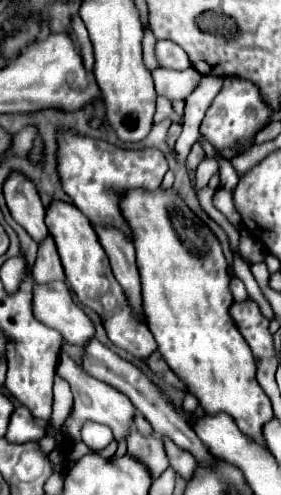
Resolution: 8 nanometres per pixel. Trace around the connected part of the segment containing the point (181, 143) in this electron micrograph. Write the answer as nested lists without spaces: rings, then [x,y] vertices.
[[[201,76],[199,84],[195,90],[185,98],[185,116],[183,116],[183,130],[175,144],[176,160],[185,164],[187,156],[193,144],[201,137],[199,127],[201,120],[221,90],[223,78],[213,78],[213,76]]]

